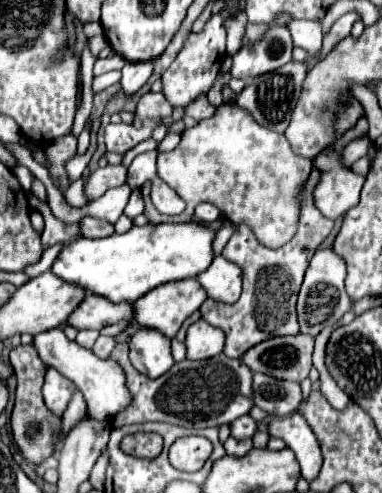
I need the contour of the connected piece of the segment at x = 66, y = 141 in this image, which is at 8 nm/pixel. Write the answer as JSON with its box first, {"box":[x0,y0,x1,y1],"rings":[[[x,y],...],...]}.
{"box":[44,136,76,186],"rings":[[[62,136],[52,140],[50,144],[44,146],[48,162],[50,162],[50,174],[56,176],[62,186],[68,186],[68,178],[66,178],[66,170],[64,170],[64,162],[70,160],[76,154],[76,136]]]}

